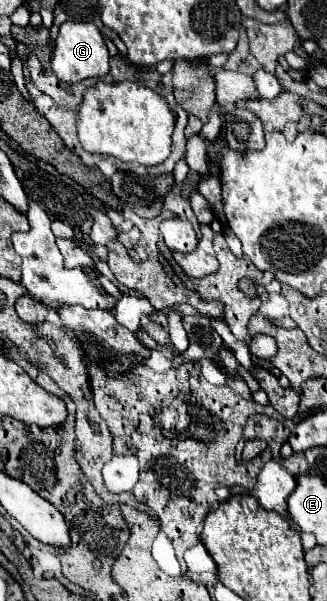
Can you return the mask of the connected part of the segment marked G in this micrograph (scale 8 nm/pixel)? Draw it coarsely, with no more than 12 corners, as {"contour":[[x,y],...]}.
{"contour":[[64,23],[52,71],[68,85],[104,77],[108,47],[94,23]]}

